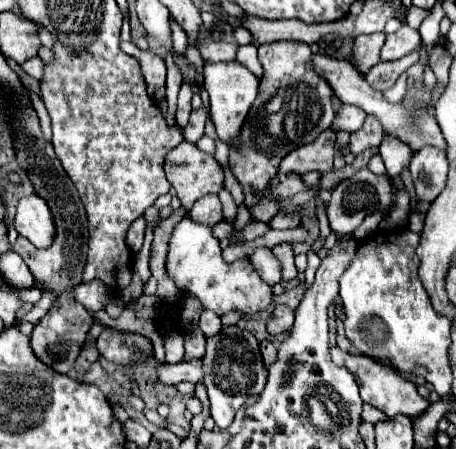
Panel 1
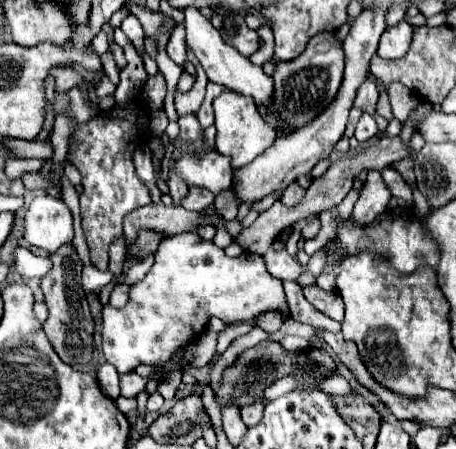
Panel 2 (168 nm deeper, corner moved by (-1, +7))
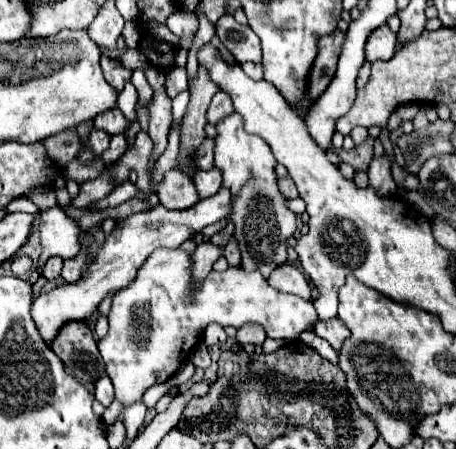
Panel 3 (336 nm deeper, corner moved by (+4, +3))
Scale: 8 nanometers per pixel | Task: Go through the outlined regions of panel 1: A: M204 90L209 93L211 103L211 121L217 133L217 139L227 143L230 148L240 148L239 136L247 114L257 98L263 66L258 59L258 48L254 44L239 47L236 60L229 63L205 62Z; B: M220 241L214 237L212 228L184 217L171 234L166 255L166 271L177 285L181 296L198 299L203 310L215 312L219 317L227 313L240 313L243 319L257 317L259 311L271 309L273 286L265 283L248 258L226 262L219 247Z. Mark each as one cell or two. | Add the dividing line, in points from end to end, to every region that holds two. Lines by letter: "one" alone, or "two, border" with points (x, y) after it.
A: two, border (236, 59), (247, 68), (259, 78)
B: one

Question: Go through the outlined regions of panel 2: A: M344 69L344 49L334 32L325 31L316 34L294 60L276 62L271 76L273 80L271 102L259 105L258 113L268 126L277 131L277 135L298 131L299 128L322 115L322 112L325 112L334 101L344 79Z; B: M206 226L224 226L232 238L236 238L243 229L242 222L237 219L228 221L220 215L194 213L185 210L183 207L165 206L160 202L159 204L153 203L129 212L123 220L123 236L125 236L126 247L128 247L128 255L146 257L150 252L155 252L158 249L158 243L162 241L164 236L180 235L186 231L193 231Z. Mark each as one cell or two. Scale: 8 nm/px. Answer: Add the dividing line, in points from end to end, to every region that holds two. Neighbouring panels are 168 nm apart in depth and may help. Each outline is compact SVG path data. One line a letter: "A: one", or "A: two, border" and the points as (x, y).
A: one
B: two, border (163, 236), (156, 231), (142, 229), (128, 248)

